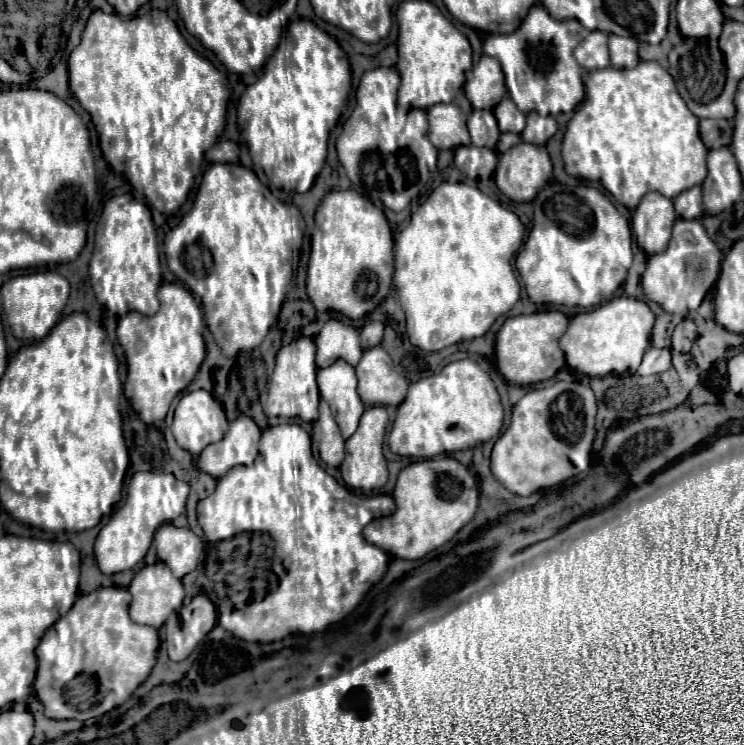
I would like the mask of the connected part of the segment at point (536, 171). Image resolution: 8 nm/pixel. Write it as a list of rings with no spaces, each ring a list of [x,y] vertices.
[[[520,142],[500,156],[494,182],[514,202],[530,202],[552,178],[552,162],[546,148]]]

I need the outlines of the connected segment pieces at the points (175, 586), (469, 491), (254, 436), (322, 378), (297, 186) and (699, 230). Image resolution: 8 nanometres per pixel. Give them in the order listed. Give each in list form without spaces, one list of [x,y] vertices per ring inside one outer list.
[[[160,560],[152,566],[142,566],[134,580],[130,582],[128,586],[130,594],[132,594],[132,604],[130,604],[130,618],[136,622],[136,624],[148,624],[152,628],[160,628],[166,618],[182,606],[182,600],[184,600],[184,588],[182,588],[182,582],[170,572],[170,568],[166,568],[166,564],[162,564]]]
[[[454,458],[420,460],[398,474],[392,496],[396,512],[388,518],[372,520],[364,528],[364,538],[396,558],[418,560],[450,542],[454,534],[474,518],[478,510],[478,480]]]
[[[238,416],[234,422],[230,422],[226,436],[218,444],[210,444],[210,456],[206,456],[206,468],[210,468],[210,476],[222,478],[230,468],[238,464],[250,466],[258,456],[258,440],[260,440],[260,428],[256,426],[256,422],[250,416]]]
[[[336,360],[330,368],[318,369],[318,389],[320,396],[328,402],[342,438],[348,440],[360,422],[364,404],[356,392],[358,380],[354,368],[344,360]]]
[[[292,20],[286,36],[280,40],[274,56],[266,64],[264,76],[250,84],[240,96],[238,104],[238,126],[246,138],[252,162],[260,166],[274,188],[288,192],[308,192],[314,178],[324,166],[328,154],[330,128],[338,122],[342,108],[350,94],[350,64],[344,50],[334,38],[320,30],[310,20]]]
[[[678,218],[668,248],[648,258],[648,268],[642,274],[642,288],[650,300],[658,302],[670,314],[696,310],[706,296],[706,264],[712,264],[712,280],[716,280],[720,260],[722,254],[706,234],[701,219]]]

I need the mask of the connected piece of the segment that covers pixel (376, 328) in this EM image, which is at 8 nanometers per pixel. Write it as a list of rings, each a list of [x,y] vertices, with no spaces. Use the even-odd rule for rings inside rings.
[[[368,322],[360,332],[362,348],[378,346],[382,342],[382,334],[384,334],[384,324],[382,322]]]

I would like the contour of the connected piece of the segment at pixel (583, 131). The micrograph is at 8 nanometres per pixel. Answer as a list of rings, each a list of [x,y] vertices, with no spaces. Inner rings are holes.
[[[640,62],[636,68],[630,68],[630,70],[616,70],[616,68],[594,70],[586,78],[586,98],[582,102],[584,104],[576,110],[576,114],[568,122],[568,128],[566,128],[562,142],[562,160],[565,170],[570,176],[578,176],[578,178],[592,180],[592,182],[602,182],[602,186],[620,204],[624,204],[628,210],[634,210],[646,192],[656,190],[656,192],[660,192],[666,198],[674,198],[674,196],[678,196],[678,192],[684,192],[686,188],[692,188],[694,184],[702,184],[702,180],[706,178],[706,154],[708,154],[708,150],[702,144],[700,134],[698,134],[698,118],[688,110],[686,102],[678,96],[678,90],[676,90],[676,84],[674,84],[672,76],[660,64],[656,64],[656,62]]]

